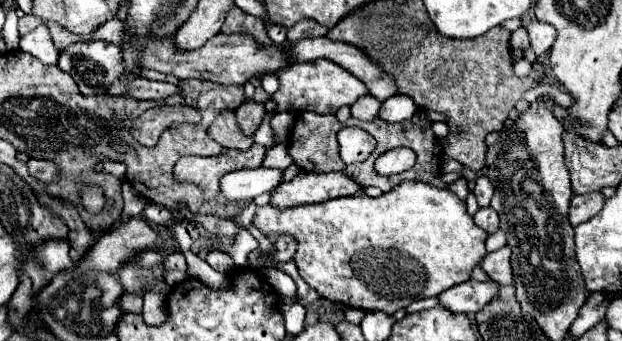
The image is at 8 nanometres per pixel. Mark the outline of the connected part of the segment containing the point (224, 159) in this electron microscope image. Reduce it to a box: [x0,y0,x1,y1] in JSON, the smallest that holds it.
[174,144,264,200]

